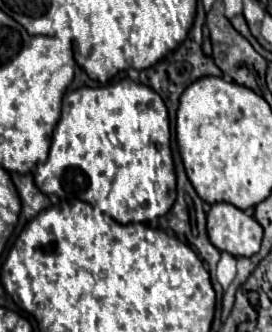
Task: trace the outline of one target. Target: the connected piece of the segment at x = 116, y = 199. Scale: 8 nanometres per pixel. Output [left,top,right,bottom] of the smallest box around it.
[35,78,175,224]

